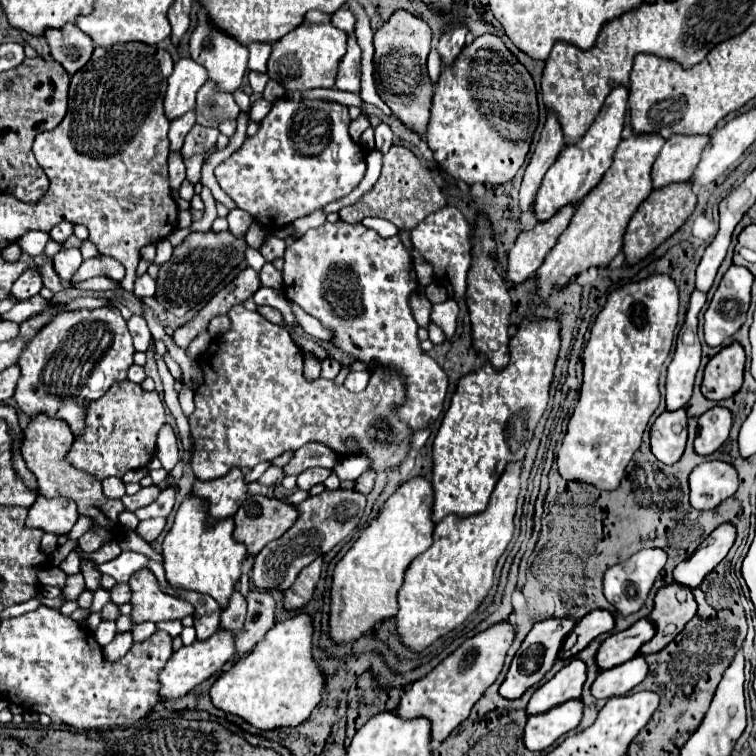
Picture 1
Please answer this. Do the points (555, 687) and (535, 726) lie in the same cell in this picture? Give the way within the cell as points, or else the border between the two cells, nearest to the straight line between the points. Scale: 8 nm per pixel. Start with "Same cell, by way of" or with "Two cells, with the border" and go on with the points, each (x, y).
Two cells, with the border (528, 716), (545, 714), (546, 712), (548, 712), (548, 710), (554, 709), (556, 706), (564, 704), (564, 702), (574, 701), (575, 699), (580, 698)

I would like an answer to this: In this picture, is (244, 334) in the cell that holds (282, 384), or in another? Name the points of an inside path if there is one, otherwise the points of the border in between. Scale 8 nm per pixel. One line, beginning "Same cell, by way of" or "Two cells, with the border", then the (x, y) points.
Same cell, by way of (282, 371), (269, 365)

